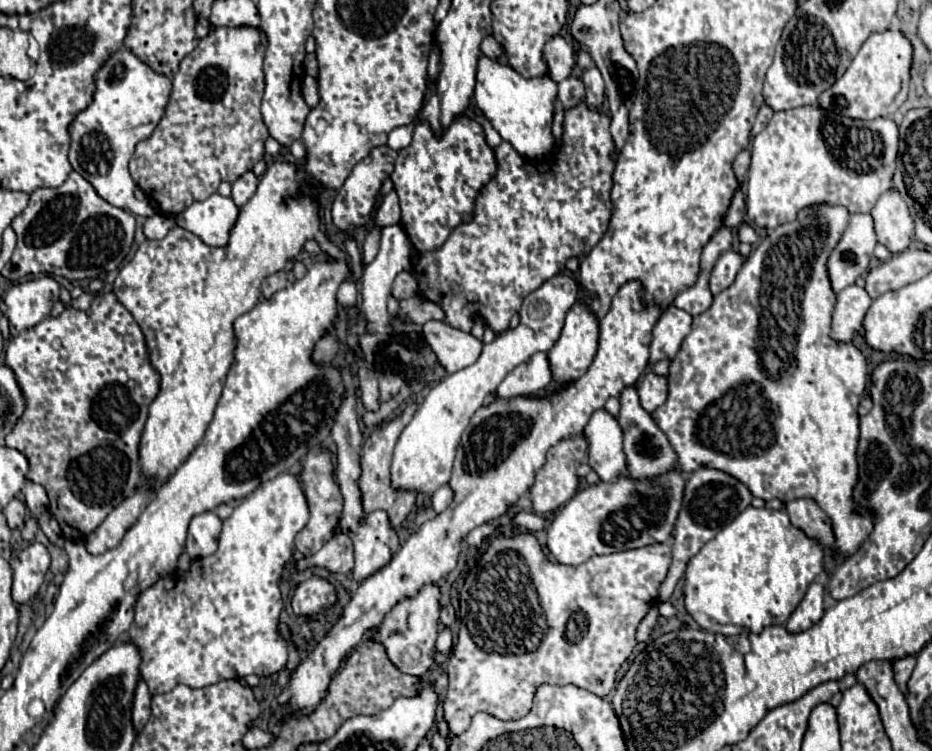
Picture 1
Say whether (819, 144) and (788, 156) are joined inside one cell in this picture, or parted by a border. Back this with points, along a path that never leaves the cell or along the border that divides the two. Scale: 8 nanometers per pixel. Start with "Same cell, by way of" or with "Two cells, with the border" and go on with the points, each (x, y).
Same cell, by way of (788, 141)

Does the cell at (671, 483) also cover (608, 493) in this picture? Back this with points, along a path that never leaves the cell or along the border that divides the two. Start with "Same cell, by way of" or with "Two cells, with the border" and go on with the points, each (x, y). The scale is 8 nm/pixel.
Same cell, by way of (640, 500)

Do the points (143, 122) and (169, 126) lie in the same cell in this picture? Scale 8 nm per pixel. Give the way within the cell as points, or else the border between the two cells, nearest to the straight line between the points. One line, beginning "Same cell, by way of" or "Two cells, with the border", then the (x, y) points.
Two cells, with the border (137, 187), (130, 174), (129, 163), (134, 155), (136, 146), (154, 133), (156, 126), (158, 126), (162, 116), (164, 116), (173, 88), (171, 79)

